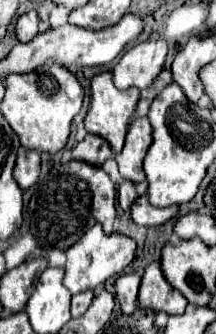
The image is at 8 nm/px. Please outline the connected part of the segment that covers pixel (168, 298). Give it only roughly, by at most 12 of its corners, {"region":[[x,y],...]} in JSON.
{"region":[[160,262],[146,266],[140,308],[182,314],[188,300],[166,282]]}

